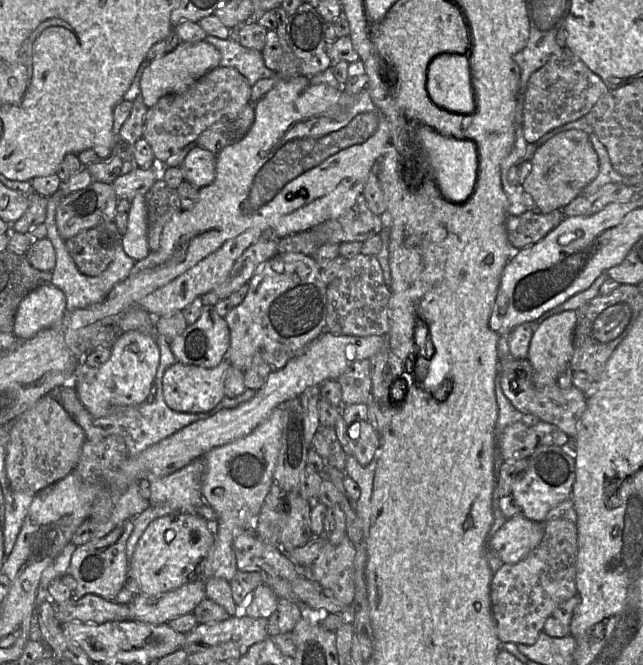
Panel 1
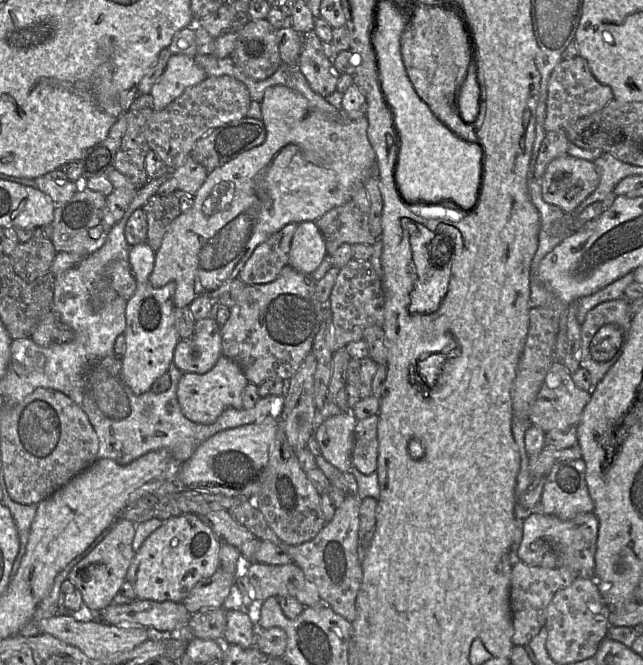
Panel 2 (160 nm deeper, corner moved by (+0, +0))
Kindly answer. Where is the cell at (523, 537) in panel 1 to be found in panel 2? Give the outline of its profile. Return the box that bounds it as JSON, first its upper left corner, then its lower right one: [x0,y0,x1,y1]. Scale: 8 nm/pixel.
[517,511,599,578]

